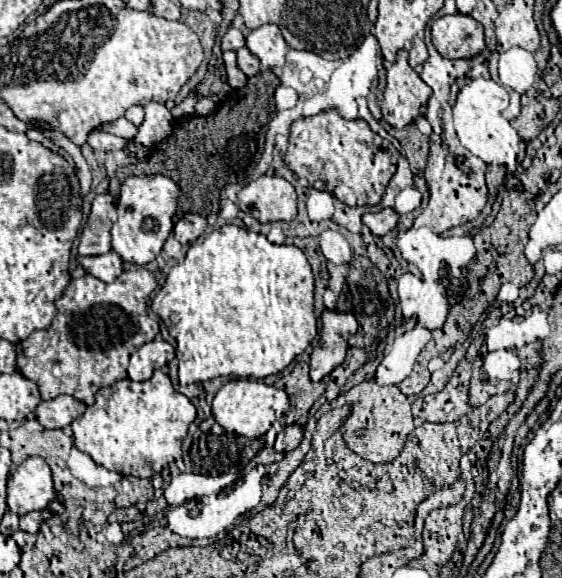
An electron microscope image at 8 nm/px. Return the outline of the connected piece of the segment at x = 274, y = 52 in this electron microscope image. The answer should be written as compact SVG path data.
M274 23L262 25L254 29L246 37L246 47L262 61L264 69L276 69L284 65L284 55L288 51L288 45L280 33L280 29Z

